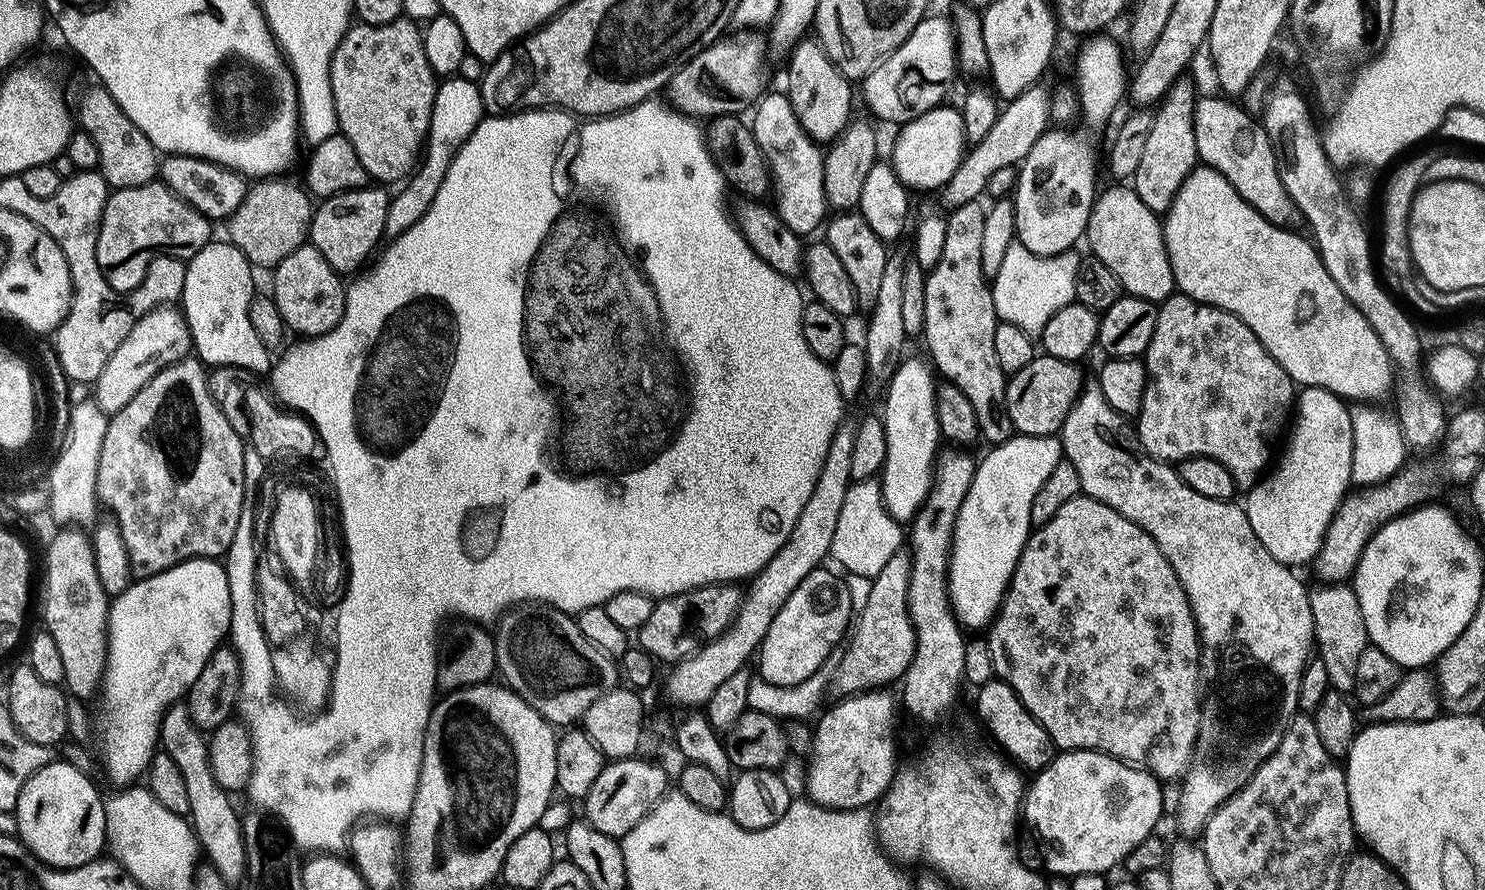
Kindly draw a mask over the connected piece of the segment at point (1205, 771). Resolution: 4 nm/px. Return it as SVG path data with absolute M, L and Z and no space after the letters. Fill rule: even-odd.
M1086 386L1080 391L1080 396L1074 402L1074 406L1066 414L1058 433L1060 445L1064 447L1063 459L1069 460L1078 470L1078 482L1083 495L1099 500L1110 510L1118 510L1122 518L1130 518L1134 526L1142 526L1154 542L1158 542L1158 550L1162 550L1164 557L1170 562L1174 574L1178 574L1178 582L1182 582L1182 590L1186 590L1186 598L1190 602L1192 612L1196 615L1196 628L1200 631L1200 671L1202 673L1202 715L1200 717L1200 737L1196 740L1196 754L1192 761L1192 767L1184 773L1180 788L1180 828L1185 837L1192 838L1197 834L1203 833L1208 825L1208 820L1218 811L1223 804L1227 804L1236 793L1250 782L1250 778L1278 750L1290 722L1298 714L1300 707L1300 683L1304 677L1304 672L1308 669L1308 662L1314 652L1314 622L1310 614L1310 598L1308 597L1309 585L1304 585L1291 567L1284 565L1274 558L1262 542L1258 540L1254 529L1250 526L1245 509L1232 500L1219 500L1218 498L1206 498L1206 494L1198 494L1198 490L1190 490L1186 482L1182 482L1179 471L1171 463L1163 460L1155 460L1153 456L1145 456L1138 447L1138 441L1134 435L1134 428L1125 417L1119 416L1106 402L1102 390L1098 386ZM1260 672L1268 672L1268 684L1264 681L1264 676Z

